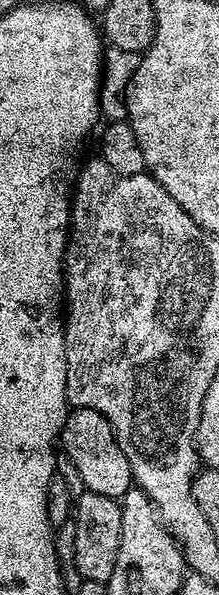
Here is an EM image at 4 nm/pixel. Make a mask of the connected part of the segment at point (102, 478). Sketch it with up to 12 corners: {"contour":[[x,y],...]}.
{"contour":[[74,408],[60,448],[85,491],[121,498],[128,458],[104,414]]}

